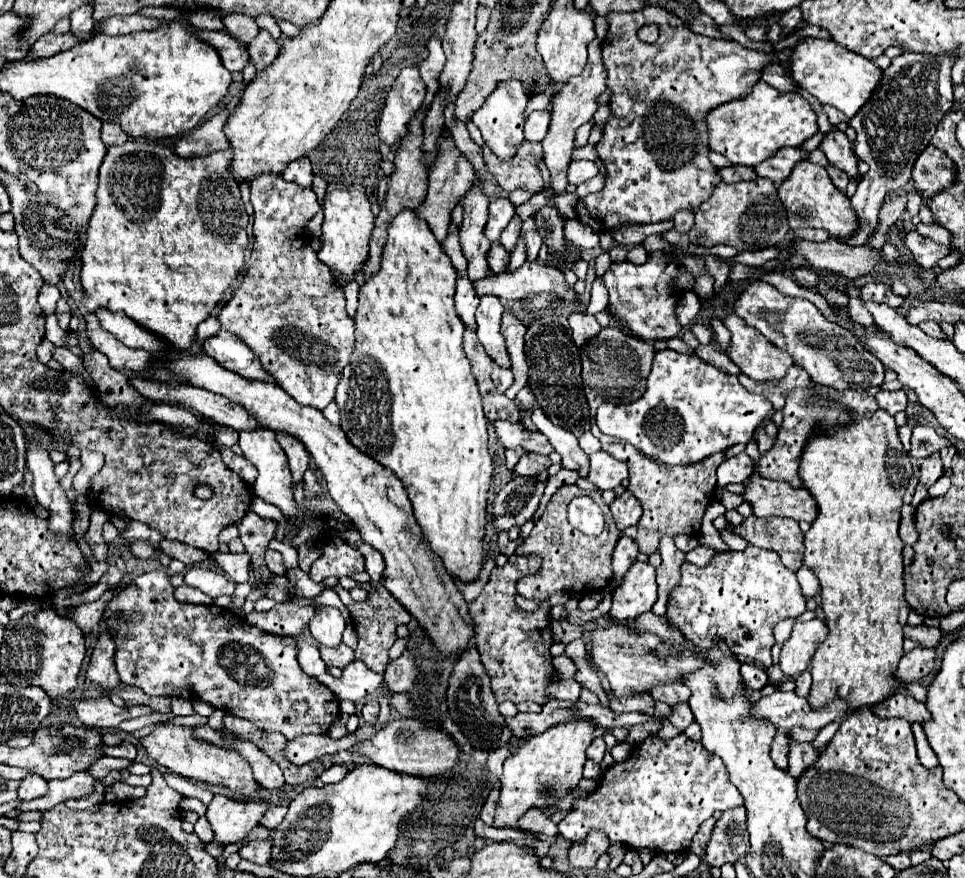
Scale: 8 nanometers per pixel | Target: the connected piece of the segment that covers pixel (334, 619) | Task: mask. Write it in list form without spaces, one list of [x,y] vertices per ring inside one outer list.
[[[324,608],[310,620],[310,634],[316,640],[316,644],[336,648],[342,644],[344,626],[346,622],[338,608]]]

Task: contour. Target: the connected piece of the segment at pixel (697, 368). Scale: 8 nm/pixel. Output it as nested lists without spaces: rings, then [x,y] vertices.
[[[666,348],[654,354],[652,372],[648,376],[648,388],[644,396],[626,406],[602,404],[596,412],[596,424],[604,434],[624,438],[648,458],[660,460],[664,464],[694,464],[704,460],[712,452],[722,452],[738,442],[746,444],[754,436],[756,426],[764,422],[764,416],[770,410],[772,404],[768,404],[764,396],[752,394],[744,386],[740,386],[736,376],[710,366],[698,356],[686,356]]]

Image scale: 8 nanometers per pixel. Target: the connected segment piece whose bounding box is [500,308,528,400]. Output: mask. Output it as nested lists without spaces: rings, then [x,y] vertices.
[[[506,308],[504,316],[502,316],[500,332],[506,340],[506,348],[508,348],[508,354],[510,354],[510,360],[512,360],[512,372],[514,372],[514,383],[504,394],[510,400],[513,400],[520,388],[526,386],[526,380],[528,380],[528,364],[525,352],[526,326],[512,314],[510,308]]]

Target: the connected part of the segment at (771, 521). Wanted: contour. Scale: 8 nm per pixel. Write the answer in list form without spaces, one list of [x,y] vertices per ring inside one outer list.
[[[750,516],[742,524],[728,528],[742,536],[752,546],[772,548],[780,554],[786,568],[798,572],[802,568],[802,554],[804,554],[804,534],[796,520],[788,518],[756,518]]]

